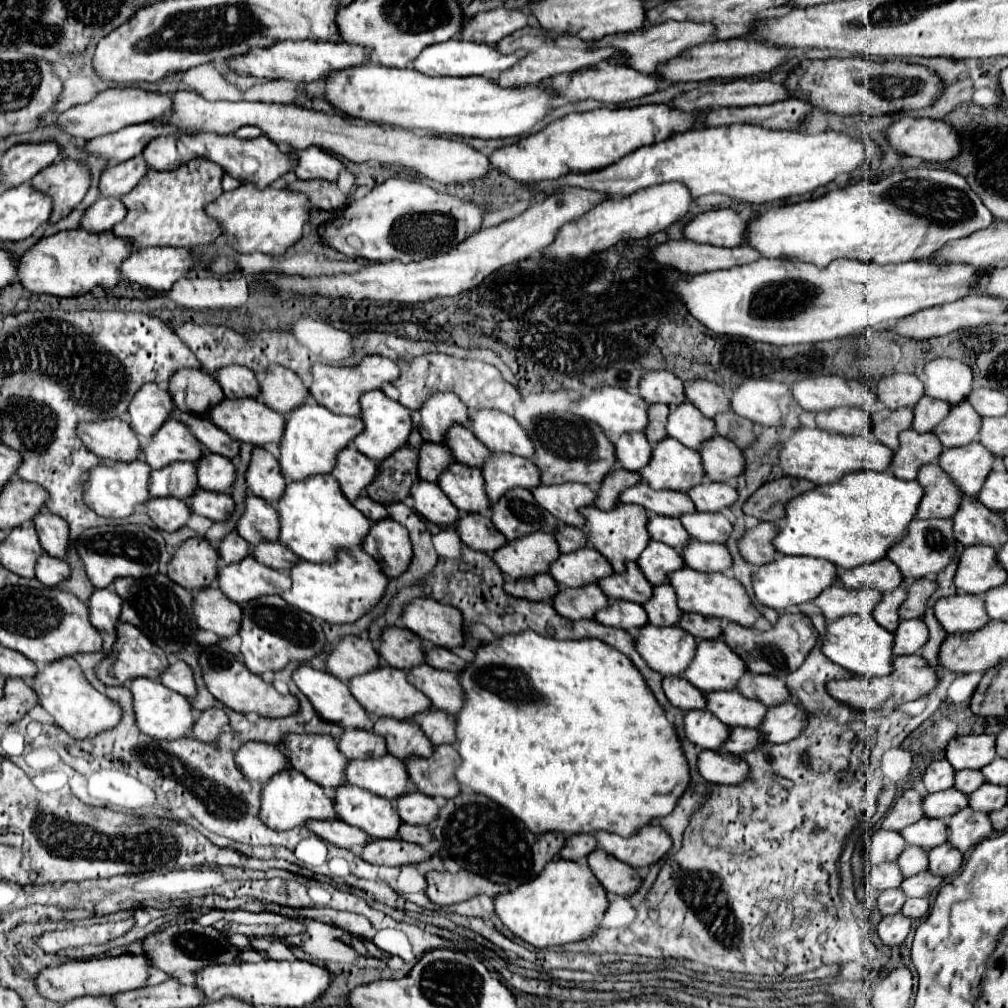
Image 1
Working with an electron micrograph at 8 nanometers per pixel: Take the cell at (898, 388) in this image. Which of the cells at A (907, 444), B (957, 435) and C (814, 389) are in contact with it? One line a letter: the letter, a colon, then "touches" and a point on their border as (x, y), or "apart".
A: apart
B: apart
C: touches (874, 392)

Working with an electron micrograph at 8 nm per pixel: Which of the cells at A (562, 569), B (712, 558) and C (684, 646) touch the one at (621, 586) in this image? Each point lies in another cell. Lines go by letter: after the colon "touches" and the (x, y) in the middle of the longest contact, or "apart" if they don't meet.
A: touches (605, 577)
B: apart
C: apart

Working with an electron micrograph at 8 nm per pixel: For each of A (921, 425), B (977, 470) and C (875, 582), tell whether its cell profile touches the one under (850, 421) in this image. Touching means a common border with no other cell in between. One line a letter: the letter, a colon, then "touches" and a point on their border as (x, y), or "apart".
A: apart
B: apart
C: apart

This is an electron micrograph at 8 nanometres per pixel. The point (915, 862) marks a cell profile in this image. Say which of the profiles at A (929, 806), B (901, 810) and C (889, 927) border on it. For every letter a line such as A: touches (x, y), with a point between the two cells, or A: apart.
A: apart
B: apart
C: apart

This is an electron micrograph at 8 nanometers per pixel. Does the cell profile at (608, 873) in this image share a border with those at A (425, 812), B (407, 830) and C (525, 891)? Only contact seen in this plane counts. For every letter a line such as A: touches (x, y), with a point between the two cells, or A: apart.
A: apart
B: apart
C: touches (595, 877)

